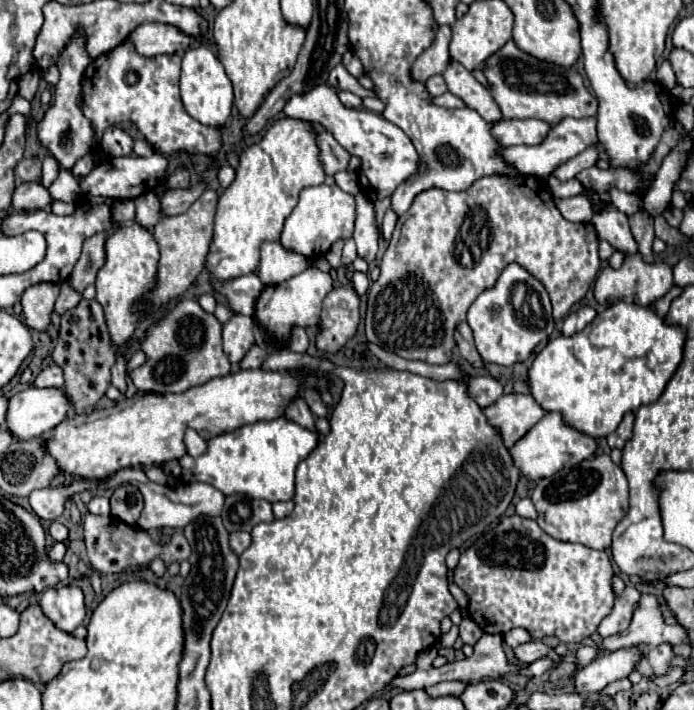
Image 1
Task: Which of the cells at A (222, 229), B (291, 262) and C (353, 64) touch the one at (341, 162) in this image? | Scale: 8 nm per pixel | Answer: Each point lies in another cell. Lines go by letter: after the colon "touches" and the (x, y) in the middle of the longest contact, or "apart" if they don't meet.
A: touches (319, 154)
B: apart
C: apart

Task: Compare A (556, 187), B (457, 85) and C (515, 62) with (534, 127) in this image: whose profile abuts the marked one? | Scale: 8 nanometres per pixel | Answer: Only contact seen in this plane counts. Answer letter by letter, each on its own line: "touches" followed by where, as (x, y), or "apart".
A: apart
B: touches (497, 122)
C: touches (529, 118)

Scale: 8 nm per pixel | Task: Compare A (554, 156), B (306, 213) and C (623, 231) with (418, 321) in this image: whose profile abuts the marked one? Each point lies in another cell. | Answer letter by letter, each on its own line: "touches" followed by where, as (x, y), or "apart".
A: touches (533, 176)
B: apart
C: touches (595, 230)

